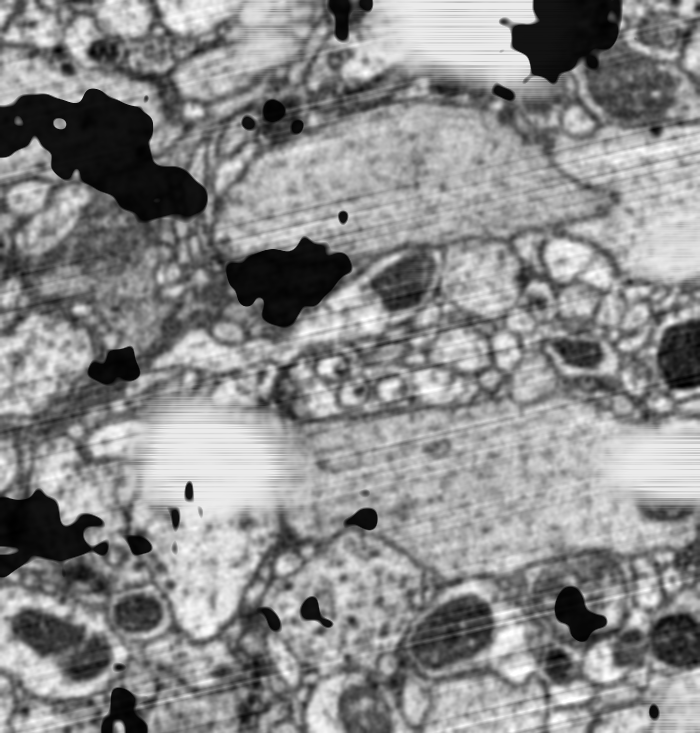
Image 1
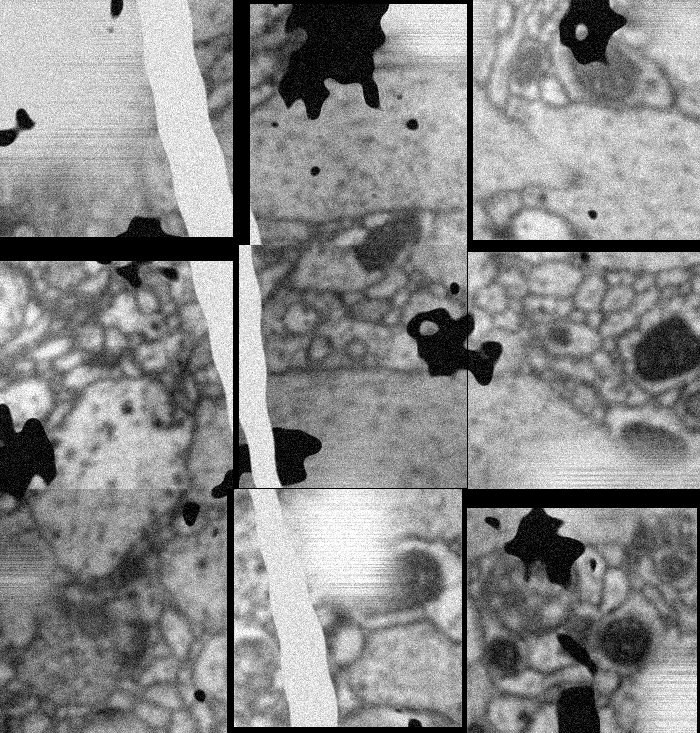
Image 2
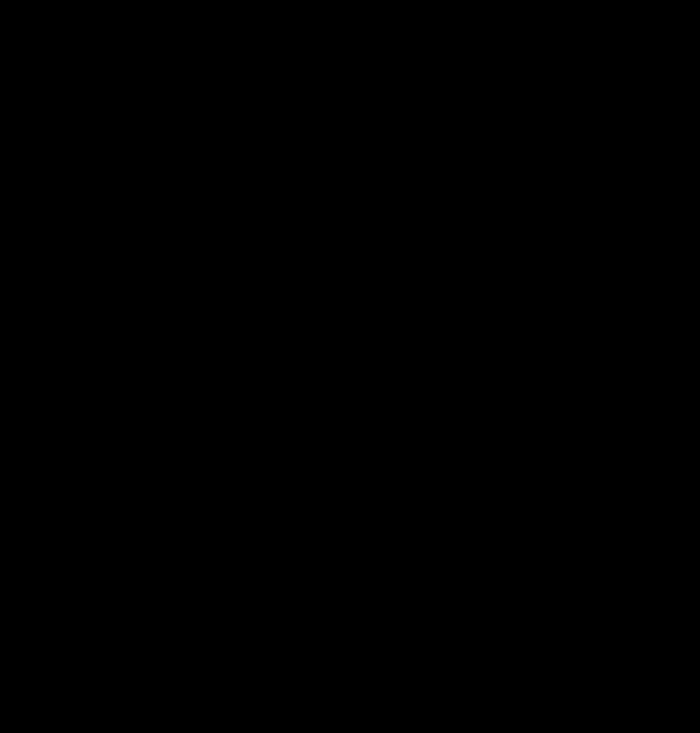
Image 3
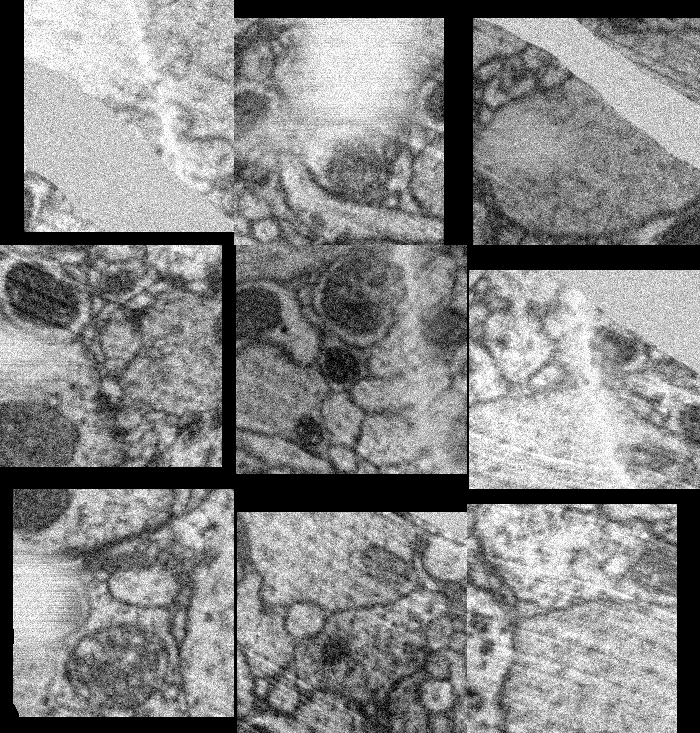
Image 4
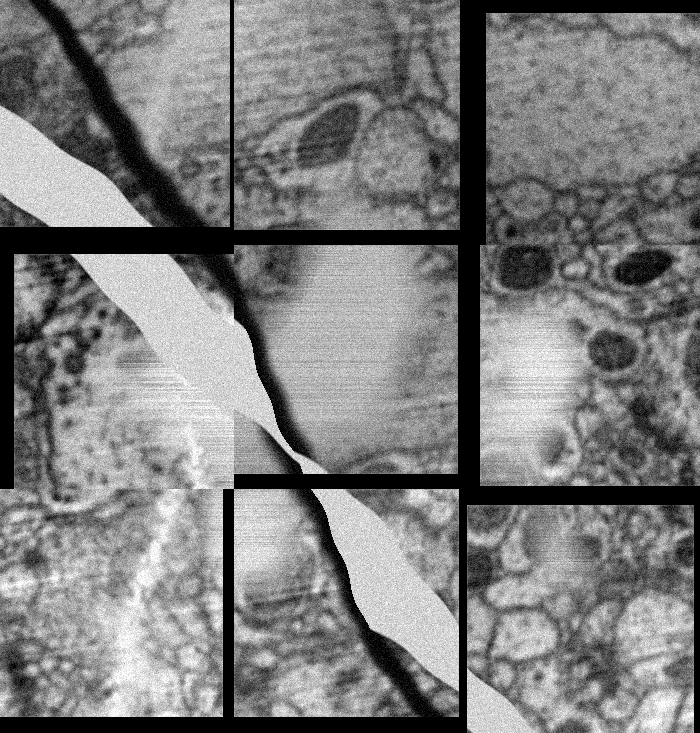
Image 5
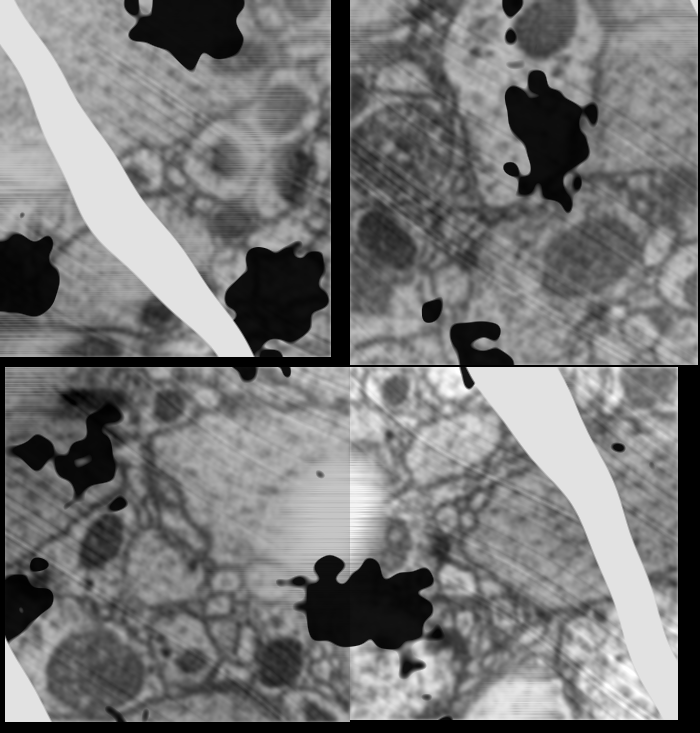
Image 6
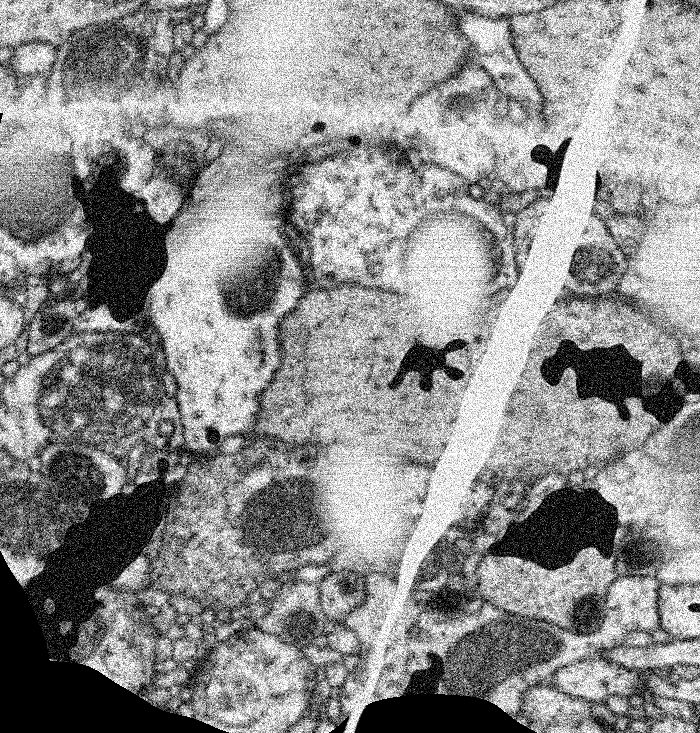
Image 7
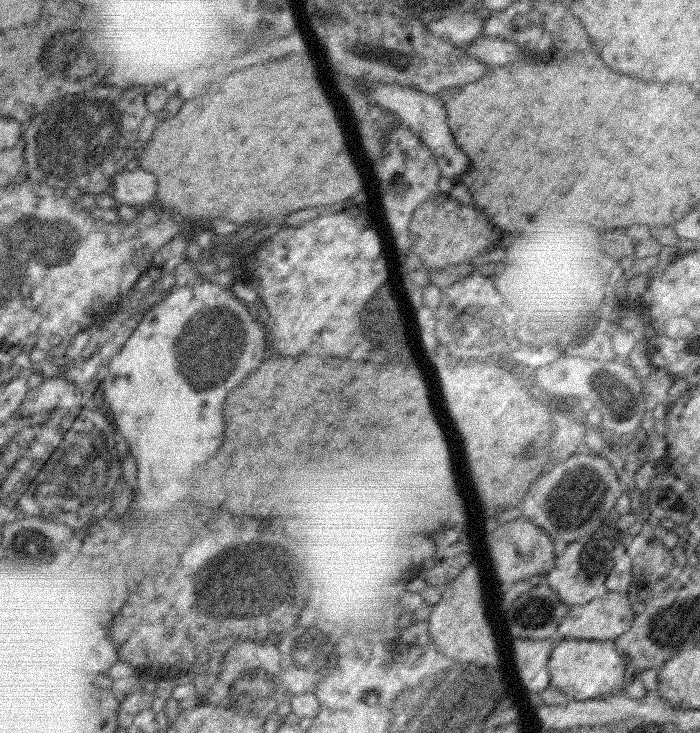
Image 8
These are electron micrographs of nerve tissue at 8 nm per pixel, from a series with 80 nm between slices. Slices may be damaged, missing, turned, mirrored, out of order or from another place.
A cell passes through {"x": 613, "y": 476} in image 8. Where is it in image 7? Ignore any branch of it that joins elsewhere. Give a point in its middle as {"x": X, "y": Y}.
{"x": 697, "y": 446}

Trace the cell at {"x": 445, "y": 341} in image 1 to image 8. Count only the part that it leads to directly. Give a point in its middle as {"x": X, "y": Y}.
{"x": 473, "y": 323}

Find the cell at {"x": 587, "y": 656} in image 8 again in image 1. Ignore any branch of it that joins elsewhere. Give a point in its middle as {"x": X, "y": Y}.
{"x": 616, "y": 731}

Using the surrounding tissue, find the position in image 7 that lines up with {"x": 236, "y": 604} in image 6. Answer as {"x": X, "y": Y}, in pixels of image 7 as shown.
{"x": 640, "y": 208}

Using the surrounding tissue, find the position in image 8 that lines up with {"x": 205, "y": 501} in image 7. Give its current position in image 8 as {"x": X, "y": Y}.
{"x": 158, "y": 569}

